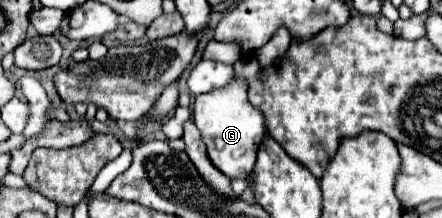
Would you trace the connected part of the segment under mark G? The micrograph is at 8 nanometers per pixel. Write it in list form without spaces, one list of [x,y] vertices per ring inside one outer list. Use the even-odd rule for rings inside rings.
[[[233,79],[221,89],[197,95],[193,103],[193,121],[201,131],[201,137],[207,145],[207,155],[213,165],[231,179],[247,179],[255,165],[255,153],[263,137],[263,117],[249,105],[245,81]]]

